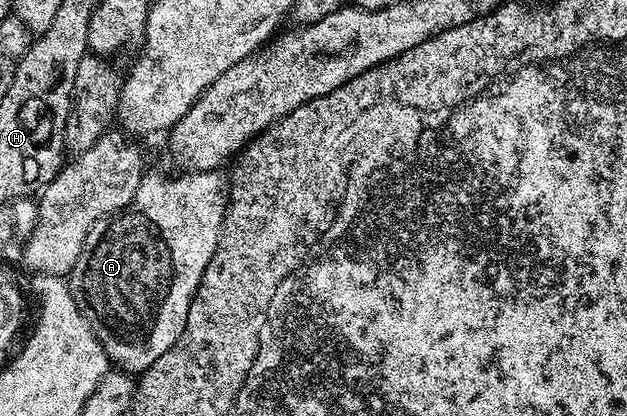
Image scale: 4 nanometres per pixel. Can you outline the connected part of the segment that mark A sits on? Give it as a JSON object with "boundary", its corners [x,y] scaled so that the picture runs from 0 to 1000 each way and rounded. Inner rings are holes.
{"boundary":[[[290,411],[282,418],[285,425],[257,425],[234,413],[214,476],[188,512],[161,522],[140,555],[128,623],[121,623],[108,659],[108,683],[171,858],[190,889],[209,901],[231,897],[238,877],[249,873],[249,863],[287,815],[293,776],[300,776],[300,738],[306,738],[319,671],[354,567],[364,435],[351,418],[348,411]]]}

